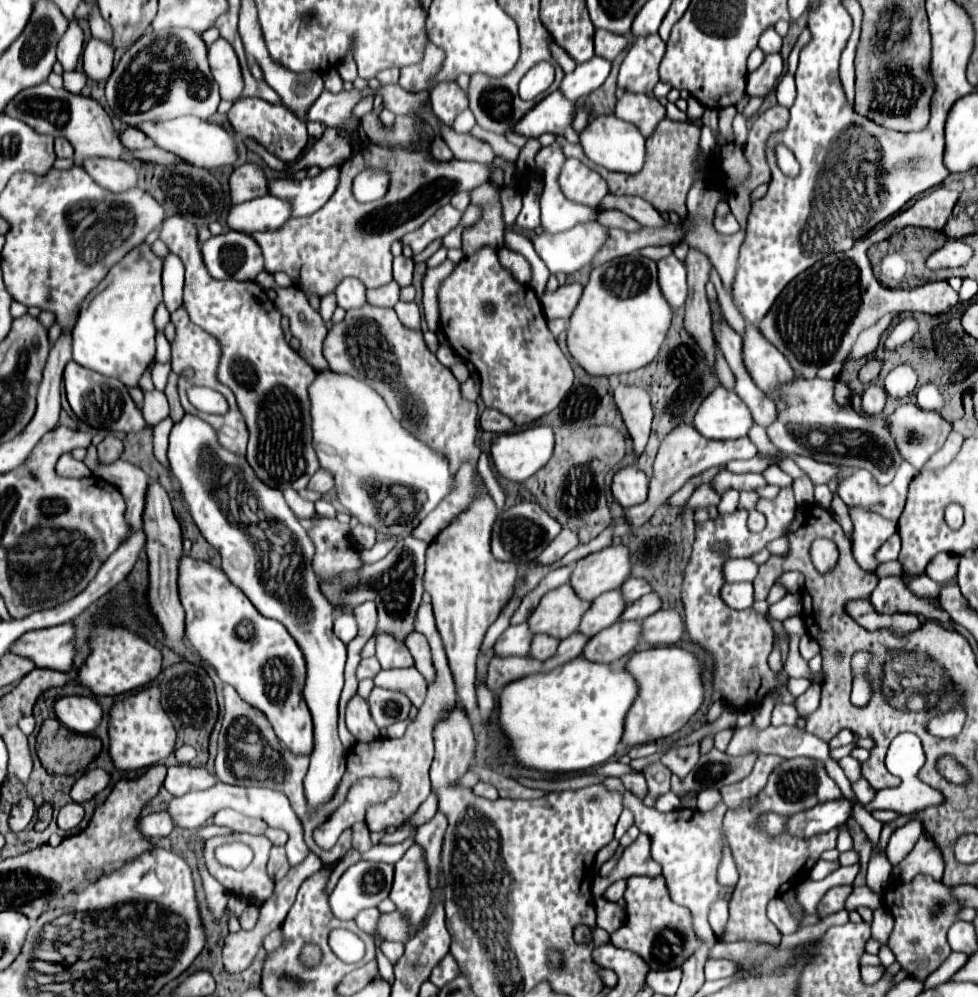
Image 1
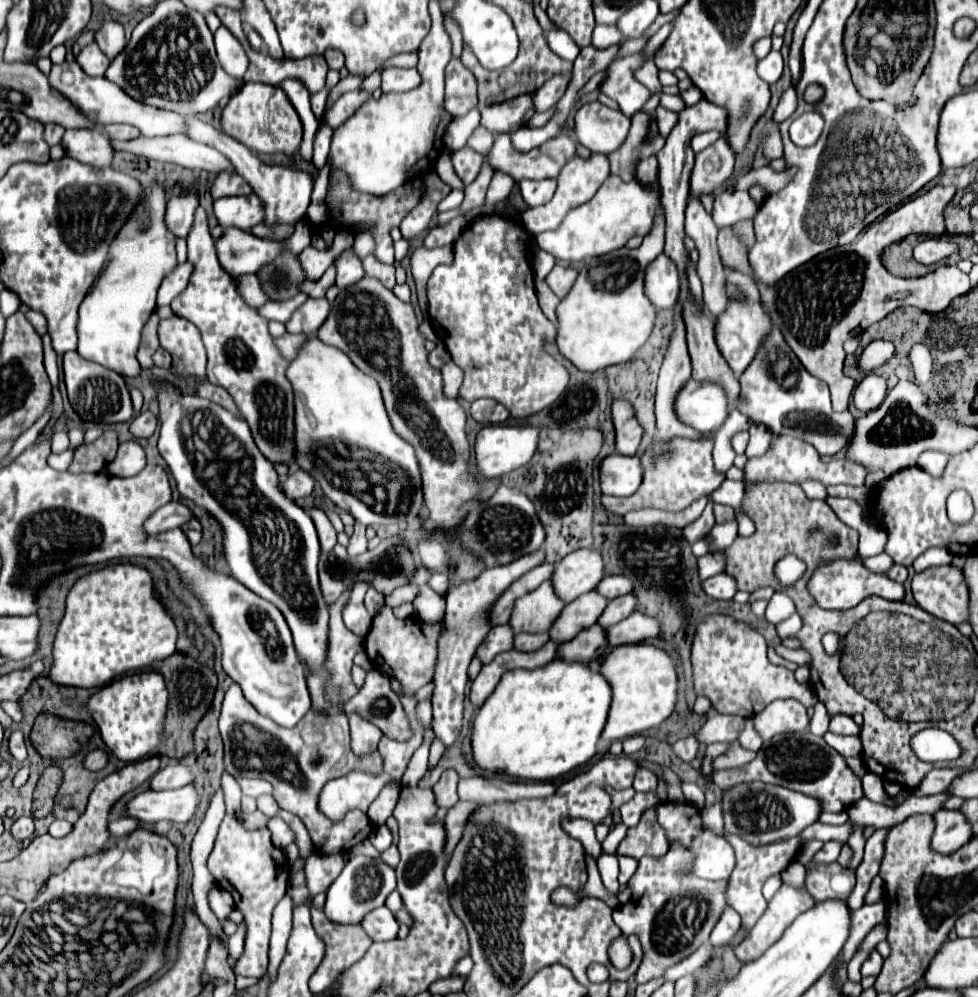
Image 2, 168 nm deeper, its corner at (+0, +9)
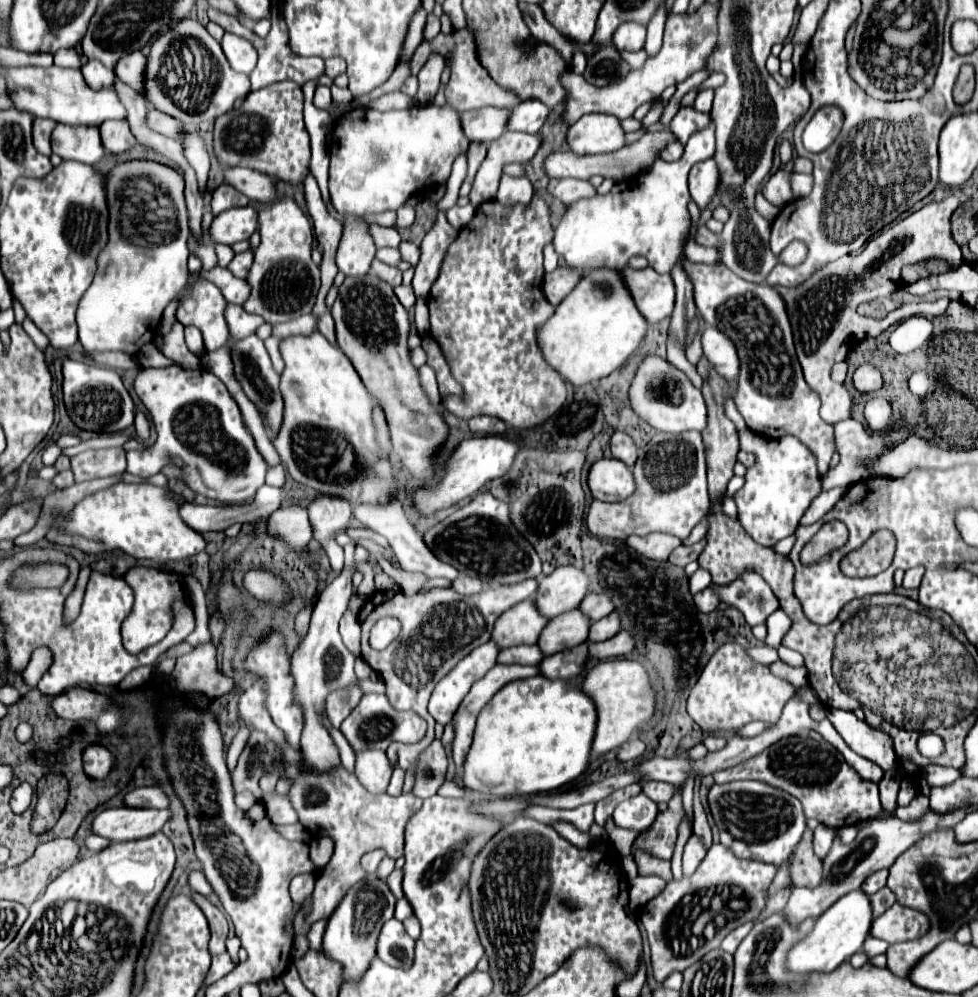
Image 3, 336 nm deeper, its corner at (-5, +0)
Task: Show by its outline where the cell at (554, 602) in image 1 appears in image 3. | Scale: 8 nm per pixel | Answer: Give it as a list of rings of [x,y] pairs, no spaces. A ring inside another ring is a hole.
[[[526,599],[500,615],[500,619],[494,623],[490,639],[500,649],[514,645],[532,645],[538,641],[538,635],[546,623],[548,619],[538,615],[534,601]]]

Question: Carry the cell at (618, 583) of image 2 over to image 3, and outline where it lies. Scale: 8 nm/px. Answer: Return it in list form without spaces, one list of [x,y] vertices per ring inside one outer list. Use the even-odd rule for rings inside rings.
[[[588,593],[582,603],[578,605],[578,609],[590,619],[590,621],[598,621],[606,615],[610,615],[614,609],[614,605],[610,603],[610,597],[608,595],[602,595],[602,593]]]

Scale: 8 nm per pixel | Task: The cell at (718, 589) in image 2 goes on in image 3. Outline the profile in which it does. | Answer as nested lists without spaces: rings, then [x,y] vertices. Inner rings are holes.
[[[704,589],[704,591],[700,591],[698,595],[694,595],[694,605],[696,605],[698,611],[702,611],[702,613],[712,613],[712,611],[716,611],[716,609],[718,609],[718,603],[720,603],[720,599],[718,599],[718,595],[714,595],[712,589]]]

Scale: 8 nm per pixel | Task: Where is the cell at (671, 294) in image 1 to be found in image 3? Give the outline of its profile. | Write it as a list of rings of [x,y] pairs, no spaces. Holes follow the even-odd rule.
[[[652,267],[646,269],[620,269],[622,281],[634,299],[642,317],[654,325],[672,315],[674,309],[674,283],[670,275],[660,275]]]

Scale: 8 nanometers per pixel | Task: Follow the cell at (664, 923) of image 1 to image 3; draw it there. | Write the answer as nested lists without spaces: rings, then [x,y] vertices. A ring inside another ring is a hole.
[[[718,843],[710,847],[708,855],[704,857],[704,861],[700,863],[700,867],[692,877],[682,877],[680,881],[672,879],[670,883],[666,883],[664,891],[658,897],[650,899],[650,903],[646,903],[646,907],[640,913],[640,923],[648,933],[648,943],[652,951],[652,969],[654,969],[656,981],[664,981],[676,969],[684,971],[686,967],[690,967],[690,963],[696,963],[702,955],[706,955],[706,951],[720,947],[722,939],[730,931],[734,931],[736,927],[748,921],[756,921],[766,907],[768,889],[776,873],[778,873],[778,867],[766,865],[760,861],[738,859]]]

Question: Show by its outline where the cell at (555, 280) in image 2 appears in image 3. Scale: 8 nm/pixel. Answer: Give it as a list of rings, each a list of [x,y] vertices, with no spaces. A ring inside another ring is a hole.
[[[558,267],[544,275],[544,295],[552,305],[558,305],[580,281],[580,271],[572,267]]]

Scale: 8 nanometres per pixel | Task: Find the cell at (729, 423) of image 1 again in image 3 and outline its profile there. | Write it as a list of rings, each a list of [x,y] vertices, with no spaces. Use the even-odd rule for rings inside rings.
[[[646,355],[632,379],[630,391],[628,391],[628,405],[630,409],[646,421],[656,431],[664,433],[684,433],[684,431],[702,431],[706,427],[706,405],[702,399],[702,393],[692,385],[692,381],[674,365],[670,365],[664,357],[658,355]],[[664,383],[670,383],[672,391],[664,391],[664,399],[660,397]]]

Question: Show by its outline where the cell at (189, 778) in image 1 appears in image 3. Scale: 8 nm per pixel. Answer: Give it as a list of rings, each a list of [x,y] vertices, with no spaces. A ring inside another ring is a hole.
[[[138,787],[124,795],[126,807],[152,807],[152,809],[166,809],[168,797],[158,787]]]

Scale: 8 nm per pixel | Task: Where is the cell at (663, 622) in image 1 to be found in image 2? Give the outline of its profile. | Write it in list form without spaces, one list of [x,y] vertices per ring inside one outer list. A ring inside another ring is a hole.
[[[633,612],[629,618],[607,628],[611,648],[623,646],[623,644],[639,644],[647,638],[657,638],[659,632],[661,632],[659,620],[645,616],[641,612]]]

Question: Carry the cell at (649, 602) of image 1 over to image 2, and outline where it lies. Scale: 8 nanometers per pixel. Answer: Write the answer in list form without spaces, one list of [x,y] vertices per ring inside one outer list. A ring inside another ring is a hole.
[[[625,594],[625,596],[621,596],[621,598],[617,598],[617,600],[611,600],[609,602],[609,606],[605,608],[605,614],[601,614],[601,618],[597,620],[601,626],[613,626],[613,624],[617,624],[617,622],[621,622],[621,620],[625,620],[633,610],[635,610],[635,606],[637,606],[637,596],[635,594]]]

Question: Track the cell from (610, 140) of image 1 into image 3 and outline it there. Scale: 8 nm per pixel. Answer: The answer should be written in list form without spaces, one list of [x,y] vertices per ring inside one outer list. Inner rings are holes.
[[[582,115],[566,133],[566,143],[576,155],[618,151],[624,145],[620,121],[610,115]]]

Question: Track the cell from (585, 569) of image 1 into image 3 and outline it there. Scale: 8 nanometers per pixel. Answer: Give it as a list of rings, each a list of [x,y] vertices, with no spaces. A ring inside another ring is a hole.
[[[556,567],[556,571],[538,581],[538,593],[534,603],[540,615],[552,619],[570,609],[576,609],[586,593],[588,577],[582,569]]]

